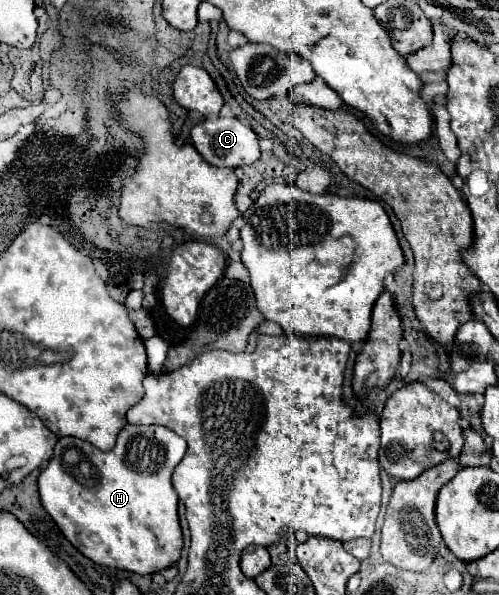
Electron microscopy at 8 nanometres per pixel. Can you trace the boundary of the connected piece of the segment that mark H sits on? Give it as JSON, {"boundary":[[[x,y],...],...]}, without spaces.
{"boundary":[[[126,425],[112,451],[98,451],[88,441],[76,437],[60,437],[54,457],[40,473],[40,499],[52,515],[64,537],[88,559],[98,565],[126,569],[148,575],[158,573],[180,559],[182,531],[178,523],[178,495],[172,487],[172,471],[186,453],[186,441],[166,427]]]}

